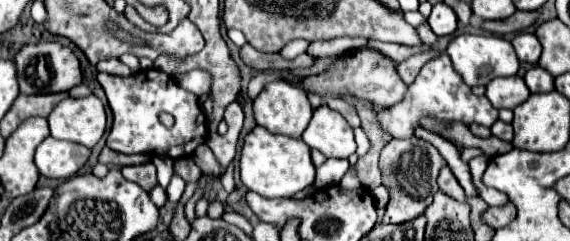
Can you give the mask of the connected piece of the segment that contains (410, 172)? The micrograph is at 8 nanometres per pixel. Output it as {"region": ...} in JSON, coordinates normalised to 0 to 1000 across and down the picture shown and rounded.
{"region":[[[732,568],[714,577],[686,577],[665,660],[665,693],[672,710],[672,768],[682,784],[682,851],[672,892],[672,925],[711,925],[721,917],[756,851],[760,801],[770,784],[767,726],[770,701],[781,685],[781,660],[770,643],[770,627]]]}

